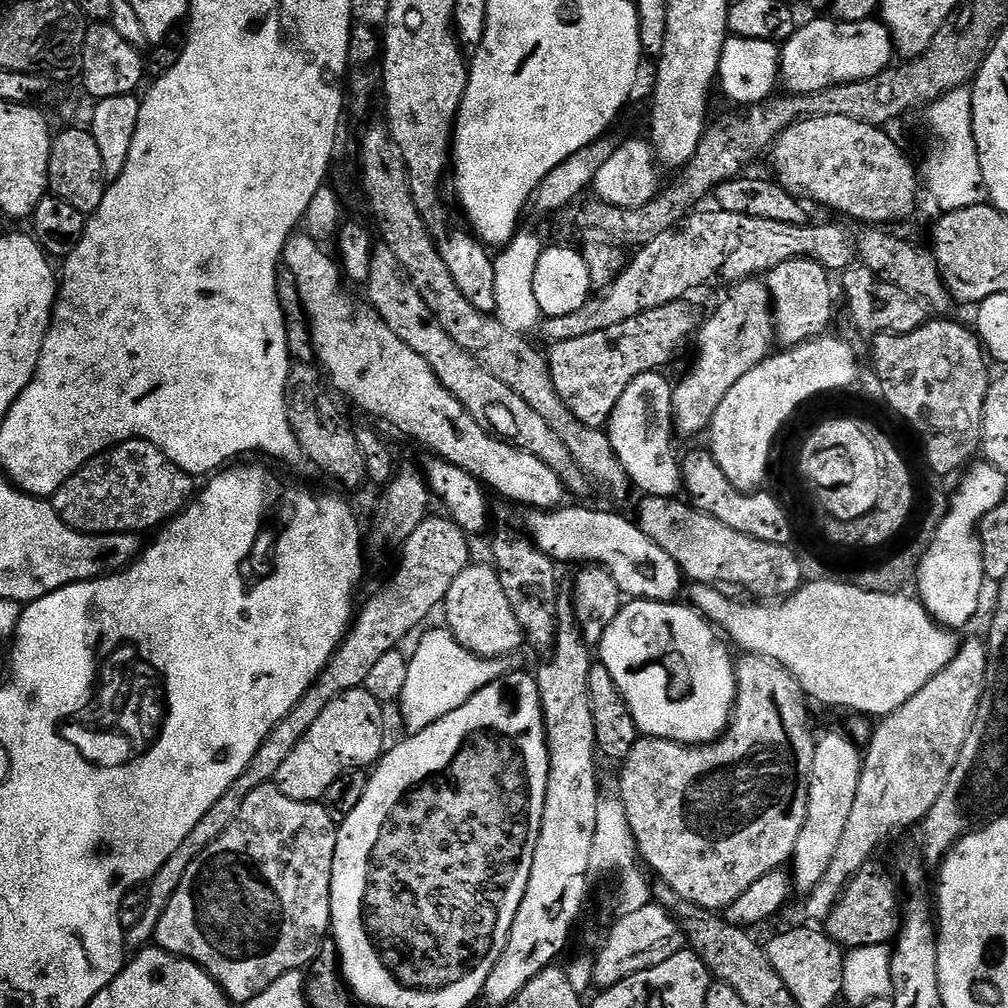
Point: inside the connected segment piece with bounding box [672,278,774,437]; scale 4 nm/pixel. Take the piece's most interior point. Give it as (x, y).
(739, 336)

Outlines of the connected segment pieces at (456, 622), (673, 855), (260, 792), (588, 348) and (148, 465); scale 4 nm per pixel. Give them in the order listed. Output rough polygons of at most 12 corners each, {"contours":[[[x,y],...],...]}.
{"contours":[[[469,563],[443,623],[466,650],[508,658],[525,643],[500,573]],[[735,666],[723,736],[619,765],[641,861],[726,910],[791,861],[816,749],[799,682]],[[275,783],[190,862],[155,943],[240,1006],[332,926],[337,821]],[[684,300],[547,349],[556,393],[603,429],[698,328]],[[150,442],[83,464],[50,503],[79,532],[144,534],[193,477]]]}

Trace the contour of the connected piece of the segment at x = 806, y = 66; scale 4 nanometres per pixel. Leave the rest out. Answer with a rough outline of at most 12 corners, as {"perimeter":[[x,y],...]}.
{"perimeter":[[879,19],[801,23],[780,78],[805,96],[874,78],[893,63]]}

